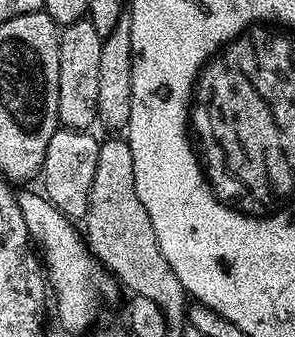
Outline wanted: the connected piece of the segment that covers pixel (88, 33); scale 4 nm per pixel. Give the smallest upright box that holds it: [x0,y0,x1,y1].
[57,19,103,130]

